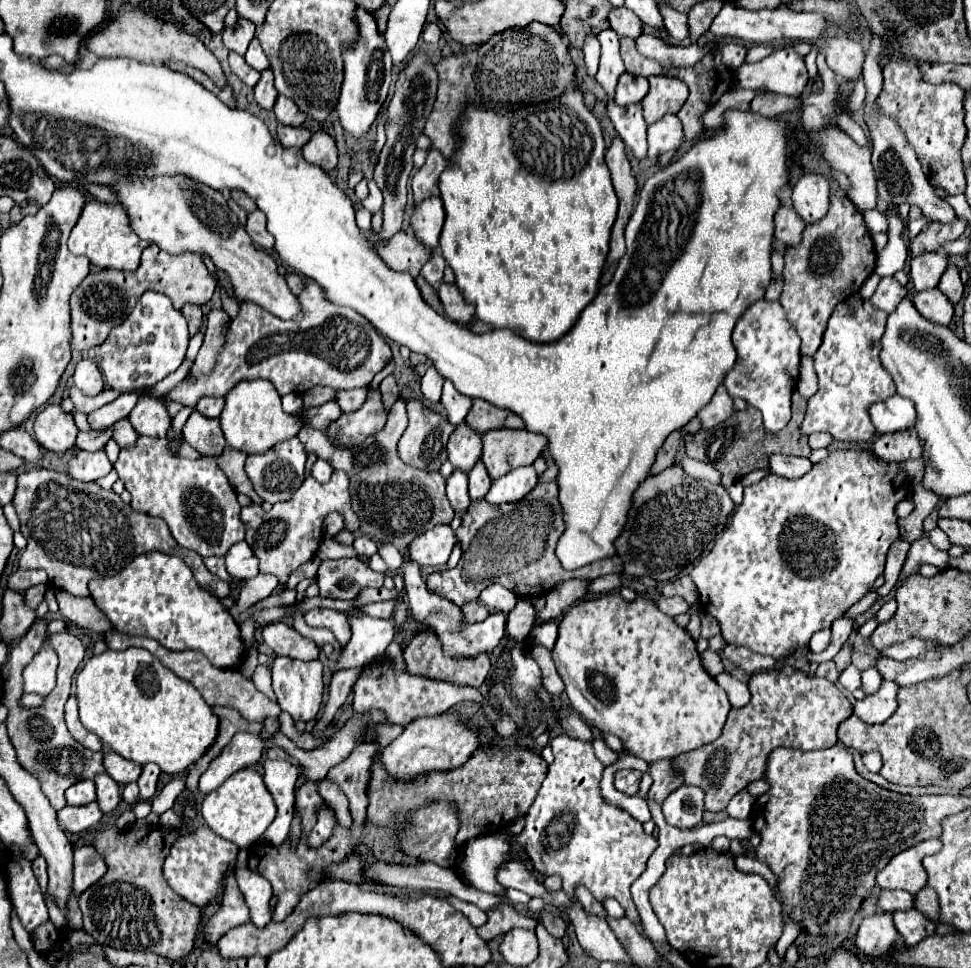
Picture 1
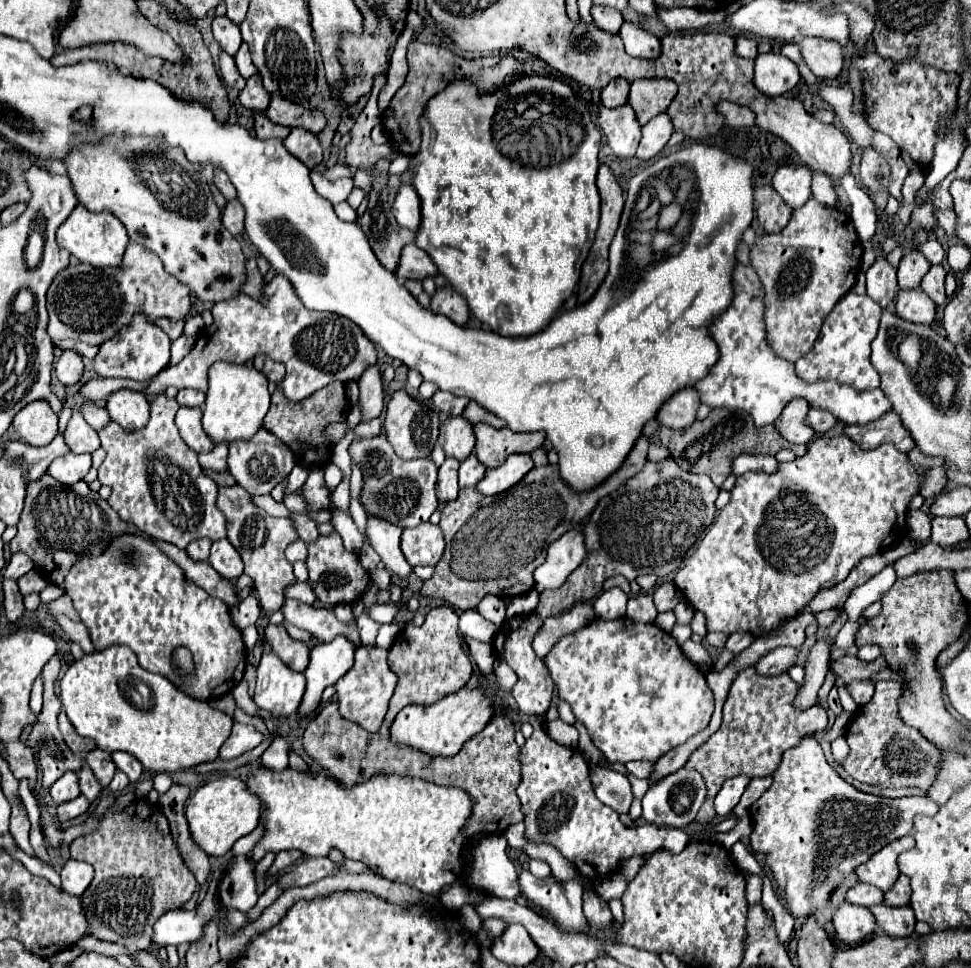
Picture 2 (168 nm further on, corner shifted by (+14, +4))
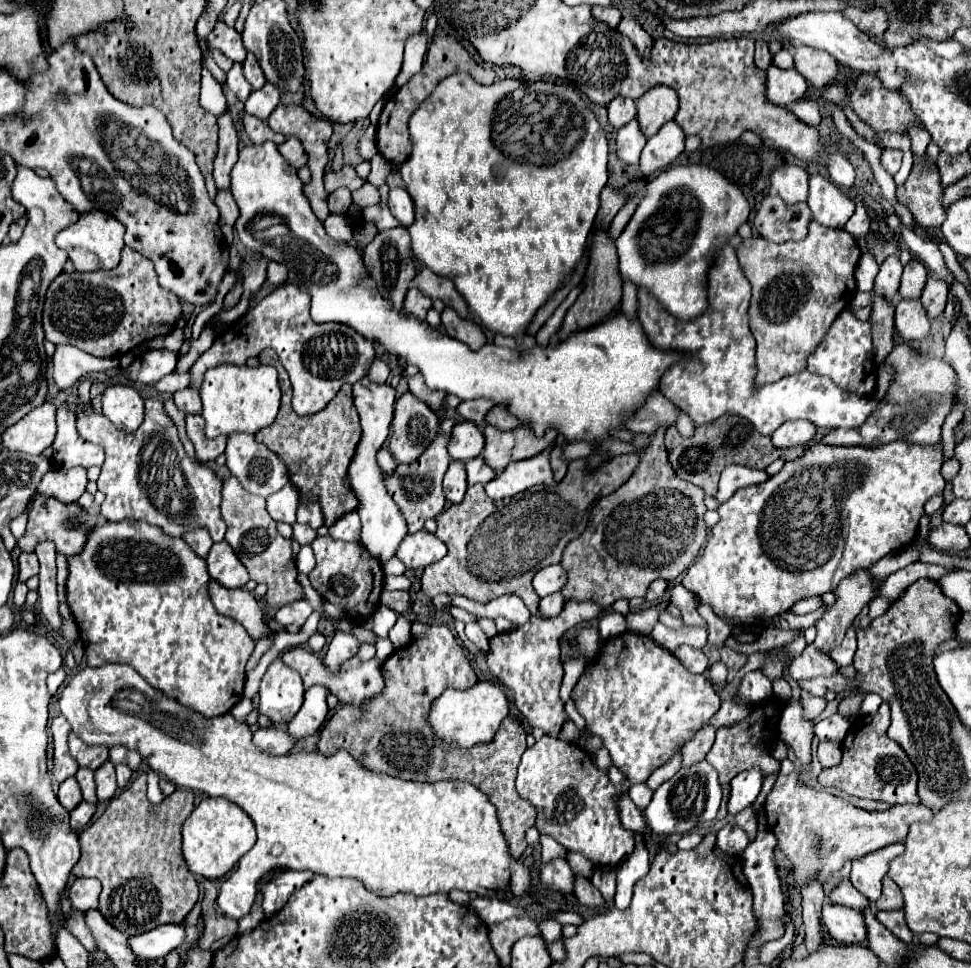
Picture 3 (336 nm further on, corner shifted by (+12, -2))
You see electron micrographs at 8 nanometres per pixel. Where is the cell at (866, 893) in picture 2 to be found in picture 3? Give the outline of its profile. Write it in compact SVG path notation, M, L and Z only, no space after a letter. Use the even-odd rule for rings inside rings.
M842 879L842 883L836 885L836 887L828 893L828 899L830 899L830 903L848 905L848 907L858 909L858 911L862 911L864 907L870 905L870 903L868 903L866 899L862 899L862 895L852 887L850 879Z

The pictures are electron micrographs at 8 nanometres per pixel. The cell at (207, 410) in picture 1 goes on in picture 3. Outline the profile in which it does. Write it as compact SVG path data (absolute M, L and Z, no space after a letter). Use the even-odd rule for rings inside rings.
M182 389L174 393L174 403L178 409L186 411L186 413L200 413L202 411L202 403L200 403L200 395L198 389Z

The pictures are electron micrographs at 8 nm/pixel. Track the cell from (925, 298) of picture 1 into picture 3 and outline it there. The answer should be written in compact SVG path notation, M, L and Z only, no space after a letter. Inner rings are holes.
M902 299L896 305L896 331L904 341L922 339L930 331L930 319L920 299Z

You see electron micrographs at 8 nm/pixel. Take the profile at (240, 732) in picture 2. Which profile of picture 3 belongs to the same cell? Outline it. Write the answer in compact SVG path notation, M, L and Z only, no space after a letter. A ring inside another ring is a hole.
M278 727L256 729L254 743L256 743L256 747L260 747L272 755L286 755L296 747L296 739L290 737L290 733L286 729L278 729Z

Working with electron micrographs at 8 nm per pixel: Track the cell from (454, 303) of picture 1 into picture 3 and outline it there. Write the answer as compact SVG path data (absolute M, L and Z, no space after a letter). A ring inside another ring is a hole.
M444 309L442 313L442 325L448 333L448 337L456 339L456 341L462 341L464 345L468 345L472 351L478 351L484 343L486 343L486 337L482 333L482 329L472 323L470 319L460 319L452 309Z

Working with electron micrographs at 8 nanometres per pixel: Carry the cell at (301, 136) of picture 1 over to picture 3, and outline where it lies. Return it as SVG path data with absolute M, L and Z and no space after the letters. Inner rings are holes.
M244 115L244 131L246 131L246 135L250 137L250 141L252 143L264 143L264 141L274 141L276 145L280 145L280 143L284 143L284 135L280 135L280 133L276 133L276 131L272 131L270 127L268 127L268 123L266 121L260 121L260 119L256 119L256 117L252 117L252 115Z

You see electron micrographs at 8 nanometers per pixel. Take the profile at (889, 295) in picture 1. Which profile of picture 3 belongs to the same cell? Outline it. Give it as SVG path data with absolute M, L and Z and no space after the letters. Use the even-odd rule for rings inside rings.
M892 255L880 265L880 273L876 275L874 283L874 293L882 295L888 301L894 301L900 287L900 277L902 277L902 263L898 255Z

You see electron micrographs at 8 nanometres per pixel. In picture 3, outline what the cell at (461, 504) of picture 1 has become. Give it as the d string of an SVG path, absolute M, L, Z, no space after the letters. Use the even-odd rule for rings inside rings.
M452 461L444 475L444 495L450 503L460 503L466 495L466 469L462 461Z

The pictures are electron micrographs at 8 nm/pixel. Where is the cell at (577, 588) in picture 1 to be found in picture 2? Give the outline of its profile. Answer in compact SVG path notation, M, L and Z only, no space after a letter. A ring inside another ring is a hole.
M672 459L656 465L646 463L638 477L632 477L620 485L616 493L598 501L584 527L588 547L586 559L558 589L542 591L532 613L540 619L552 617L570 609L576 601L594 599L602 593L604 579L612 575L624 575L628 581L646 573L654 573L658 577L670 575L680 567L688 549L714 521L716 497L718 487L714 487L706 475L682 471Z

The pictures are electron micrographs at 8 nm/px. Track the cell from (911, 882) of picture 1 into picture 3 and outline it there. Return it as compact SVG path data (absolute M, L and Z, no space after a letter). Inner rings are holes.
M892 843L888 847L882 847L874 853L868 853L860 859L852 861L852 871L850 871L850 881L852 885L868 899L868 901L878 901L880 897L880 883L882 877L888 873L888 863L904 851L904 843Z

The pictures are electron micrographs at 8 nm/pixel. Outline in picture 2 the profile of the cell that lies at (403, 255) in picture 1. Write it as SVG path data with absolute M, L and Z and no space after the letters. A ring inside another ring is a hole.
M408 243L404 249L402 249L402 255L400 255L400 261L398 261L398 267L394 271L394 275L398 279L424 279L428 275L436 275L436 265L432 263L432 259L428 257L426 251L418 249L414 243Z

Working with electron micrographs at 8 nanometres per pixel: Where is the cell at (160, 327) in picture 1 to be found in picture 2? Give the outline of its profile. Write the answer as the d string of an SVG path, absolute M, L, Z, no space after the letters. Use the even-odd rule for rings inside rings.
M134 313L130 325L124 325L112 339L100 345L94 357L94 371L100 377L118 377L118 379L134 379L148 381L156 373L160 373L170 361L170 337L144 313Z

